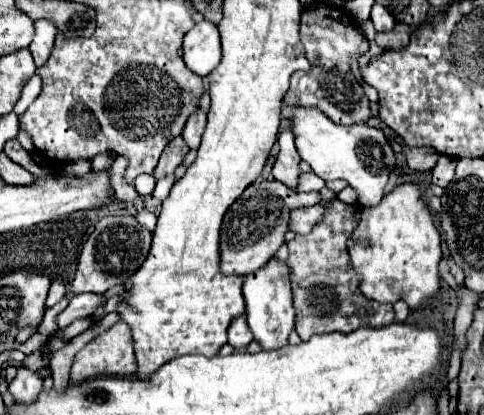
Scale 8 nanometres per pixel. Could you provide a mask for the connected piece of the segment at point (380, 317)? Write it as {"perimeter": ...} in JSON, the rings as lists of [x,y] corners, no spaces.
{"perimeter":[[[338,198],[320,202],[324,206],[324,218],[306,236],[296,236],[288,242],[290,256],[288,266],[292,268],[292,294],[296,308],[296,332],[302,340],[310,340],[316,334],[342,332],[350,334],[358,328],[380,328],[394,320],[392,304],[376,304],[360,292],[360,276],[350,264],[346,240],[358,224],[360,208],[344,204]]]}

